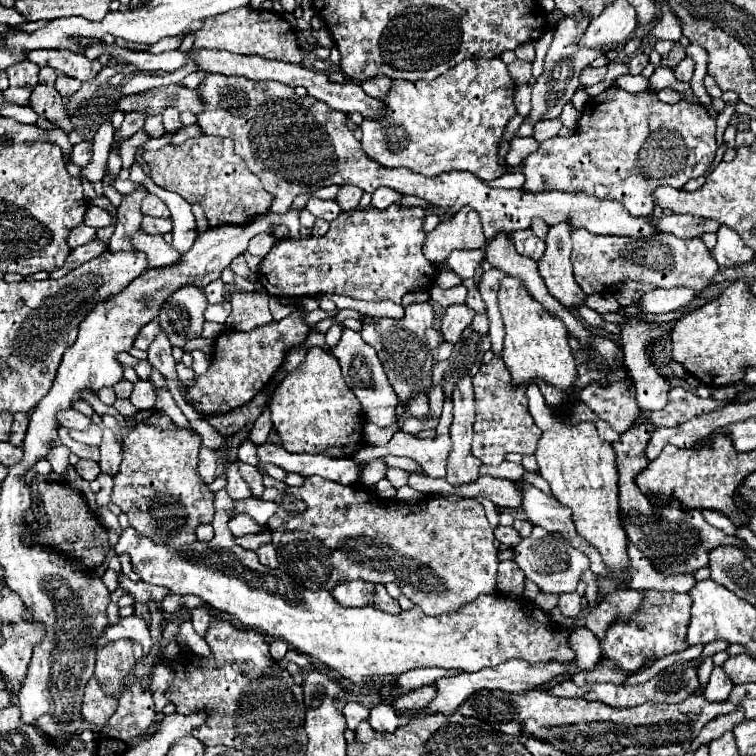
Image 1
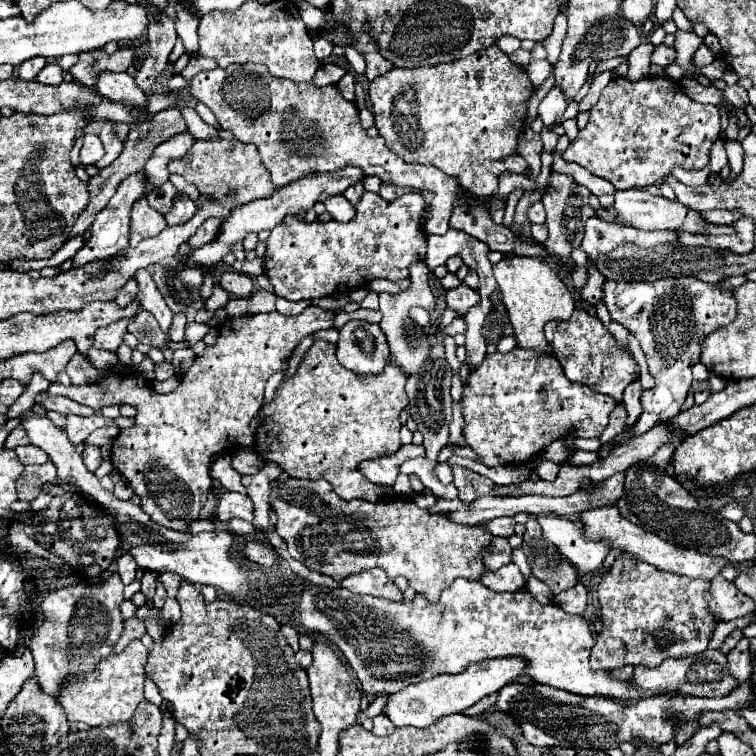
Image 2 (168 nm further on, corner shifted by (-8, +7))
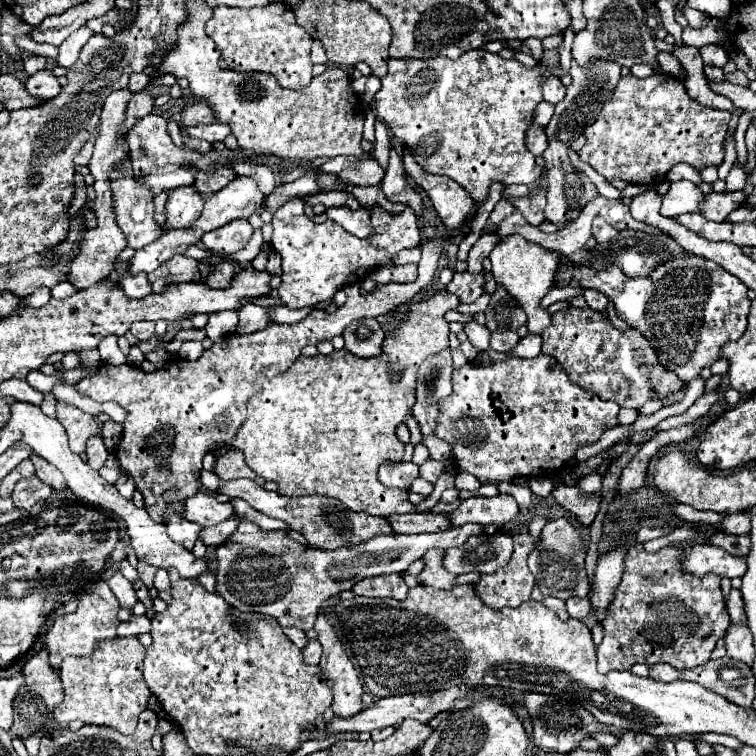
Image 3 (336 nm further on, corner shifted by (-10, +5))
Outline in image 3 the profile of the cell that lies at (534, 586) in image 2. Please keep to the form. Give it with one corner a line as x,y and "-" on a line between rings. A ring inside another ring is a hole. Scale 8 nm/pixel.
544,597
544,601
542,601
548,609
552,609
558,617
560,617
560,621
568,621
570,619
570,615
568,615
568,611
566,611
566,605
564,605
564,601
560,601
560,599
552,599
552,597

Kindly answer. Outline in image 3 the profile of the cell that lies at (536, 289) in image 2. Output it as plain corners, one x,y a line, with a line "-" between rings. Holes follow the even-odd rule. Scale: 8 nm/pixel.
508,235
500,239
500,243
494,247
490,253
492,261
492,275
496,283
508,289
510,295
514,295
528,315
528,331
532,333
542,333
544,327
550,325
550,313
540,305
540,299
554,287
554,273
558,269
558,259
560,253
552,249
544,249
538,243
530,243
520,235

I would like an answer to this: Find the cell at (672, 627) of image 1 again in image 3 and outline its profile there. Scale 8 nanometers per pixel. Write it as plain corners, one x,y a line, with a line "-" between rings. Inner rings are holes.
642,543
628,549
624,561
624,577
618,585
614,603
610,605
608,617
604,621
604,641
598,647
598,671
626,671
636,663
656,665
668,663
676,669
688,669
704,665
716,647
716,641
724,637
730,625
730,615
724,607
724,595
720,591
720,577
714,573
696,577
686,573
682,567
684,551
680,547
662,547
656,553
648,553

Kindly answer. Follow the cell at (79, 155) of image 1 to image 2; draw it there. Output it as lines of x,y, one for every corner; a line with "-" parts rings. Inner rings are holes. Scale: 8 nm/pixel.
84,135
84,145
80,149
80,163
92,165
104,157
104,147
98,135

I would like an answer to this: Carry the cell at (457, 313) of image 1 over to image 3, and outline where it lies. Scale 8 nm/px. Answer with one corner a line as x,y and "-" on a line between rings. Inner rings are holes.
462,271
454,273
454,279
446,285
446,289
456,293
462,303
474,303
480,295
484,295
484,283
484,273
474,275
470,271

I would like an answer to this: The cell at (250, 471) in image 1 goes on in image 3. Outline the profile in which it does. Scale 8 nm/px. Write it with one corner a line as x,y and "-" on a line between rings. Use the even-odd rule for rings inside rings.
230,449
226,455
216,457
212,471
220,479
238,479
238,477
256,479
256,473
244,461
244,455
240,451
236,451
236,449

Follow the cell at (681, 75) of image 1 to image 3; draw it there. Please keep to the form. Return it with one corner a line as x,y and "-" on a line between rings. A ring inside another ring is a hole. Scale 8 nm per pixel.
706,45
700,49
700,55
704,59
706,65
714,65
714,67
724,67
728,63
728,55
720,45

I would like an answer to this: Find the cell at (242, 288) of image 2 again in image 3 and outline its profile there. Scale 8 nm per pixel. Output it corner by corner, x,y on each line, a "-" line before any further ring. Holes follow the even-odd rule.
216,261
212,263
212,273
204,279
204,283
214,289
224,289
230,285
234,273
236,273
236,265
232,261

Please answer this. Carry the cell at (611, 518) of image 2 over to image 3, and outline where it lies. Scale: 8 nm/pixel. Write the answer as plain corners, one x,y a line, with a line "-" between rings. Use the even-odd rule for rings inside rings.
700,543
684,549
684,569
694,575
716,573
720,577
744,577
748,565
746,557
734,557
724,549
708,543

